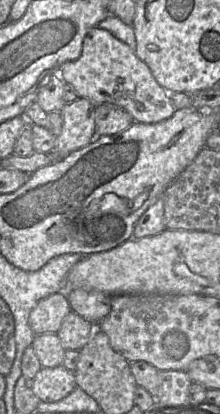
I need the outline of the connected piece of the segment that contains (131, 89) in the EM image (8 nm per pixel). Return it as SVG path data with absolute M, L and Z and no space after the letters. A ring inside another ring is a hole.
M97 26L84 37L80 57L63 63L58 74L75 89L79 98L88 99L95 107L103 103L117 105L127 111L134 122L157 123L174 113L169 92L158 84L149 67L127 44Z

